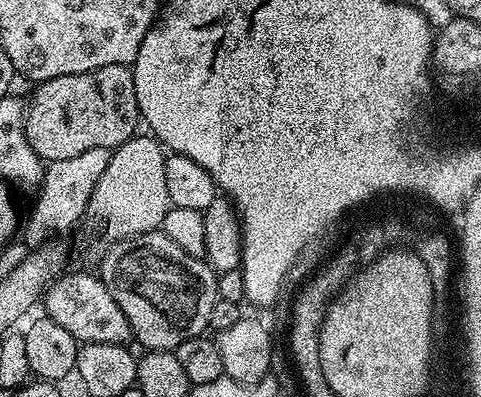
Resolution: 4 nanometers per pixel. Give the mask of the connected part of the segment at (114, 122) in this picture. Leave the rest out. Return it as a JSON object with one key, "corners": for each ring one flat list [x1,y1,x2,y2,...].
{"corners":[[103,65,87,73,55,77,36,84,32,89,33,96,27,99,25,109,25,132,31,149,35,149,35,153,46,164,76,157,87,149,110,150,122,147,138,130,139,112,135,81,132,70,126,65]]}

